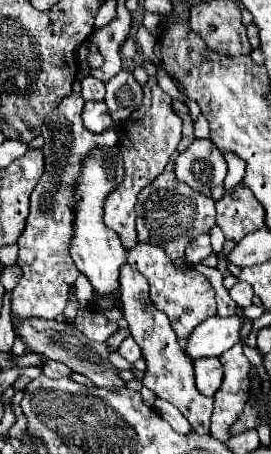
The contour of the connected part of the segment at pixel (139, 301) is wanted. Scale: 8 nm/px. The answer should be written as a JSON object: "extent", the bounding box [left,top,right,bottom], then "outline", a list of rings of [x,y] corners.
{"extent":[120,266,214,434],"outline":[[[124,266],[124,272],[120,272],[120,286],[122,286],[124,318],[128,322],[132,338],[142,350],[142,358],[146,360],[146,372],[142,384],[148,386],[158,398],[174,404],[198,434],[210,434],[210,416],[214,410],[214,398],[198,392],[194,380],[194,362],[182,350],[176,332],[170,326],[168,316],[156,310],[152,300],[148,300],[148,284],[144,276],[138,276],[138,272],[132,272],[132,268]]]}

